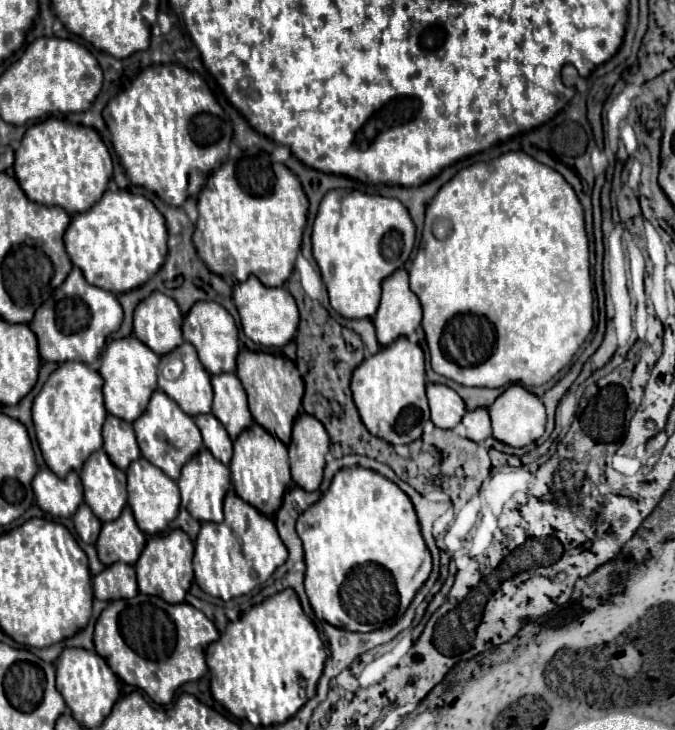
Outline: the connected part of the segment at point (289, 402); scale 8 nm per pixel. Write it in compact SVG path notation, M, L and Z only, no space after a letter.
M244 349L238 355L236 375L248 393L250 413L254 421L260 423L268 433L276 435L284 445L288 445L292 423L298 415L304 396L304 381L296 365L288 357L282 357L282 355L254 353L254 351Z

